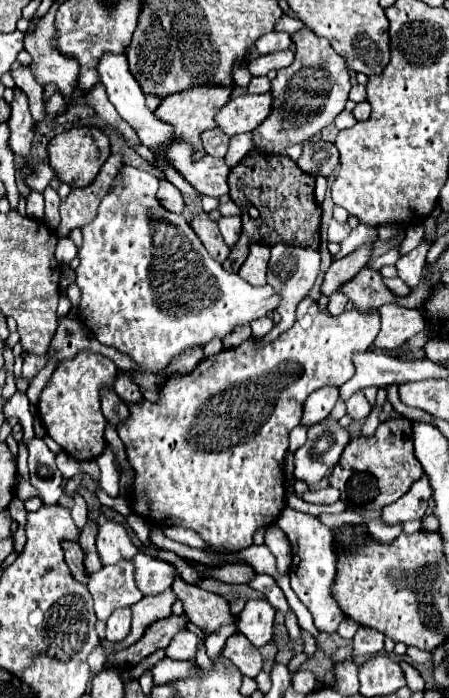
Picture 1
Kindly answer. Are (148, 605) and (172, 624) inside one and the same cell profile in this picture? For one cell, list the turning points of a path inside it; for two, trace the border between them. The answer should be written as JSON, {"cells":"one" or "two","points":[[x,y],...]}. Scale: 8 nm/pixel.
{"cells":"two","points":[[108,657],[136,644],[153,622],[167,618],[172,613]]}

